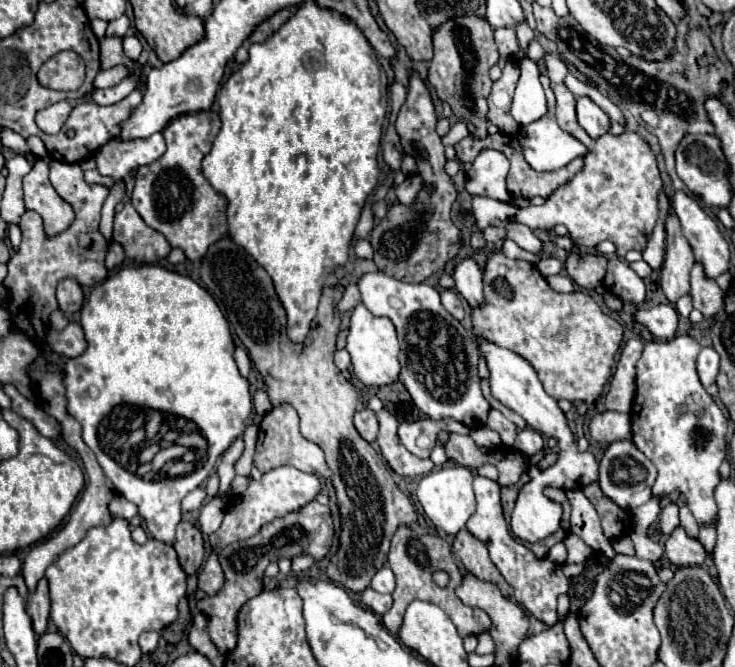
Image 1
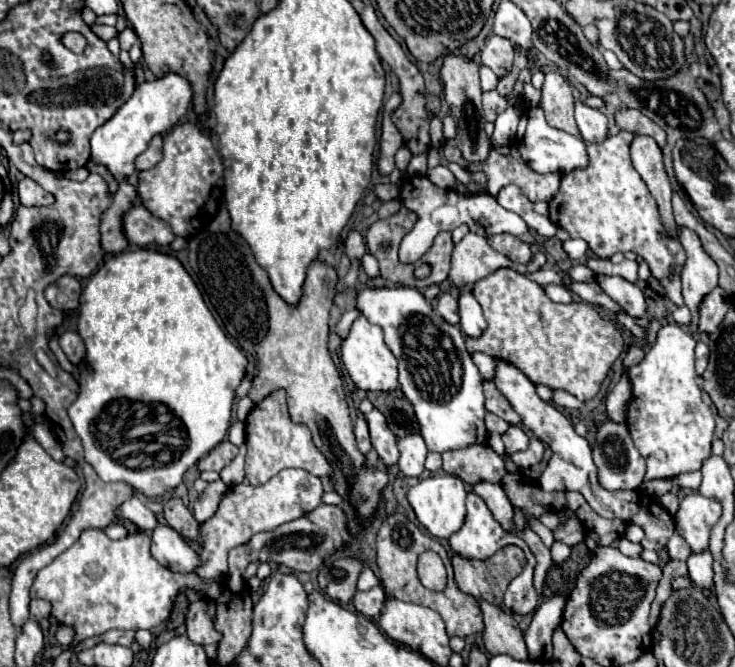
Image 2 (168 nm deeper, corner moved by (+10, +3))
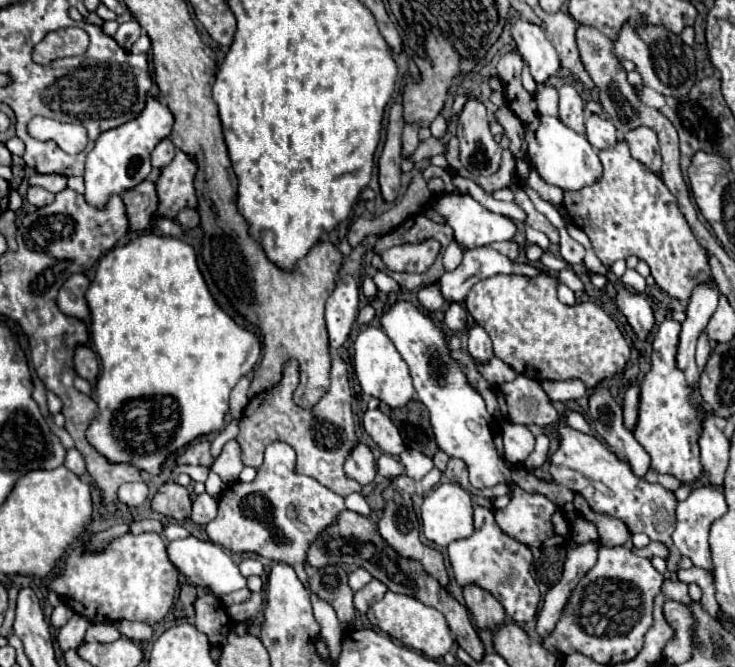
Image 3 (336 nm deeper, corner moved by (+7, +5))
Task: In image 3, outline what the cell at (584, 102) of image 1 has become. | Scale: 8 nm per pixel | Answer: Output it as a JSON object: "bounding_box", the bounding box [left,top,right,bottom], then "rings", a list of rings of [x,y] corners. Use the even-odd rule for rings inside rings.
{"bounding_box":[585,113,617,151],"rings":[[[587,113],[585,127],[587,127],[585,137],[593,145],[593,149],[601,151],[601,149],[609,149],[609,147],[613,147],[617,143],[615,127],[613,127],[613,123],[607,117],[595,115],[595,113]]]}

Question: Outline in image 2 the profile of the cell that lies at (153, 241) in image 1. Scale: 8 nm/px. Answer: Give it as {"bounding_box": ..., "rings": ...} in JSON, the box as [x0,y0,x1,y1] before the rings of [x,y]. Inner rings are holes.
{"bounding_box":[124,203,174,247],"rings":[[[140,203],[124,215],[124,235],[138,247],[162,247],[174,241],[170,225],[158,217],[152,217],[152,213],[148,213],[148,209]]]}

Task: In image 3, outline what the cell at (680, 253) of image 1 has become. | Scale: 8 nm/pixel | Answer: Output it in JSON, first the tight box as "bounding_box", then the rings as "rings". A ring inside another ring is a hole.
{"bounding_box":[625,127,661,173],"rings":[[[637,127],[627,131],[625,141],[629,143],[631,155],[643,163],[649,171],[661,173],[661,155],[659,155],[659,143],[657,135],[649,127]]]}

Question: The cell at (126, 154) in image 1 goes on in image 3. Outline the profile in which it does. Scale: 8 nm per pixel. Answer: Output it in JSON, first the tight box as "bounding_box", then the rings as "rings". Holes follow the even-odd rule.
{"bounding_box":[151,139,175,169],"rings":[[[163,139],[163,141],[153,149],[153,153],[151,153],[151,165],[157,167],[157,169],[161,169],[161,167],[169,165],[169,163],[173,161],[173,157],[175,157],[175,147],[173,147],[173,143],[171,143],[169,139]]]}

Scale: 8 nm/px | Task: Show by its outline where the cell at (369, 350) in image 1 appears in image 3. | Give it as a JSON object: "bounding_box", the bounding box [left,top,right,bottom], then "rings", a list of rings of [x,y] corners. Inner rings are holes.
{"bounding_box":[353,325,413,407],"rings":[[[367,325],[355,339],[353,343],[353,367],[355,367],[355,375],[361,383],[361,389],[375,397],[385,401],[389,407],[403,407],[413,399],[413,385],[411,385],[411,375],[409,375],[409,367],[403,361],[403,357],[399,355],[399,351],[395,349],[395,345],[391,343],[391,339],[385,335],[385,331],[377,325]]]}

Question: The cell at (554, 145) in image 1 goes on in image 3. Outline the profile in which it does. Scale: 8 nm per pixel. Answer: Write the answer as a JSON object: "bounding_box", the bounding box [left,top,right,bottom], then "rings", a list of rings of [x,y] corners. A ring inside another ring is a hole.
{"bounding_box":[525,115,603,189],"rings":[[[537,115],[535,121],[525,125],[525,141],[527,141],[527,159],[531,167],[551,185],[557,185],[561,189],[583,189],[599,179],[603,173],[601,161],[597,153],[593,151],[591,143],[585,139],[585,135],[575,133],[567,125],[559,121],[559,117],[547,117]]]}

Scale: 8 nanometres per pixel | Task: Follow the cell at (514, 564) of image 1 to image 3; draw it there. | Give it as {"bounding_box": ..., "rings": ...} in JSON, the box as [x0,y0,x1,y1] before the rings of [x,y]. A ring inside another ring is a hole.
{"bounding_box":[447,505,541,623],"rings":[[[477,505],[473,511],[473,519],[475,519],[473,535],[465,539],[457,539],[447,547],[457,583],[459,585],[477,583],[479,587],[491,591],[501,601],[507,615],[515,623],[531,621],[537,613],[541,599],[539,587],[535,585],[531,575],[531,563],[533,563],[531,549],[525,543],[505,535],[497,525],[491,509]]]}

